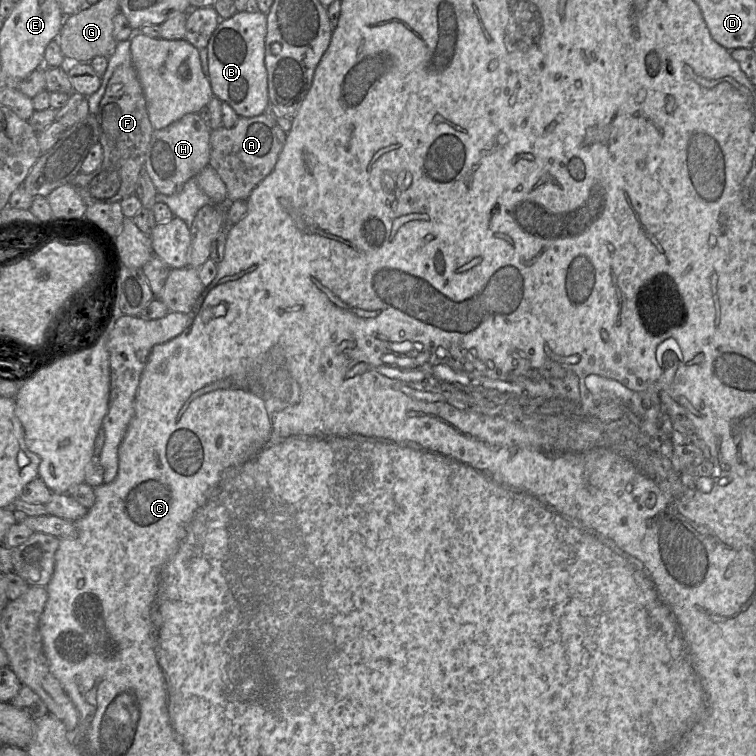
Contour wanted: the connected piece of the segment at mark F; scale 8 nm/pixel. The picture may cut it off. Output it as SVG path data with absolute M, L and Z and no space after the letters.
M123 63L115 69L95 116L99 124L99 144L103 149L103 161L95 171L80 172L69 183L86 206L121 202L135 194L138 176L141 169L145 168L146 152L154 128L148 116L142 86L132 63Z

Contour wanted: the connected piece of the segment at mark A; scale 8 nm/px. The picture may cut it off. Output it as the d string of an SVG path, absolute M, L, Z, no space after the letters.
M265 113L251 117L239 117L232 128L220 127L210 132L209 165L216 170L227 188L227 200L247 200L251 191L274 169L278 156L285 144L287 133Z

